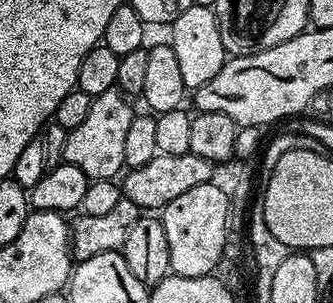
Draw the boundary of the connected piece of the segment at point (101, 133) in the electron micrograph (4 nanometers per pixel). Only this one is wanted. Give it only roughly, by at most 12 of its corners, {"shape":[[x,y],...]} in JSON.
{"shape":[[118,88],[92,98],[63,160],[92,182],[125,170],[137,113]]}

